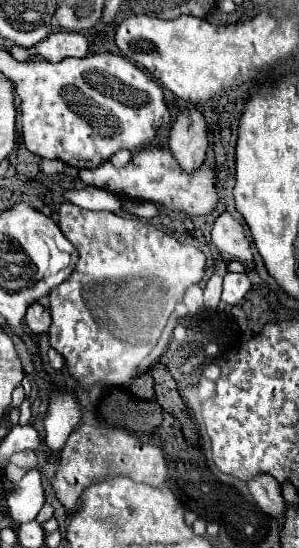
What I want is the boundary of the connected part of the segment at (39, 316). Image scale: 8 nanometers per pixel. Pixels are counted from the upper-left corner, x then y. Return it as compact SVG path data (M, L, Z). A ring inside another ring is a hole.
M33 303L33 305L29 307L29 311L25 313L25 323L27 323L27 327L29 327L35 335L41 335L41 333L45 333L45 331L49 329L49 325L51 325L51 315L49 315L49 311L47 311L43 305Z

